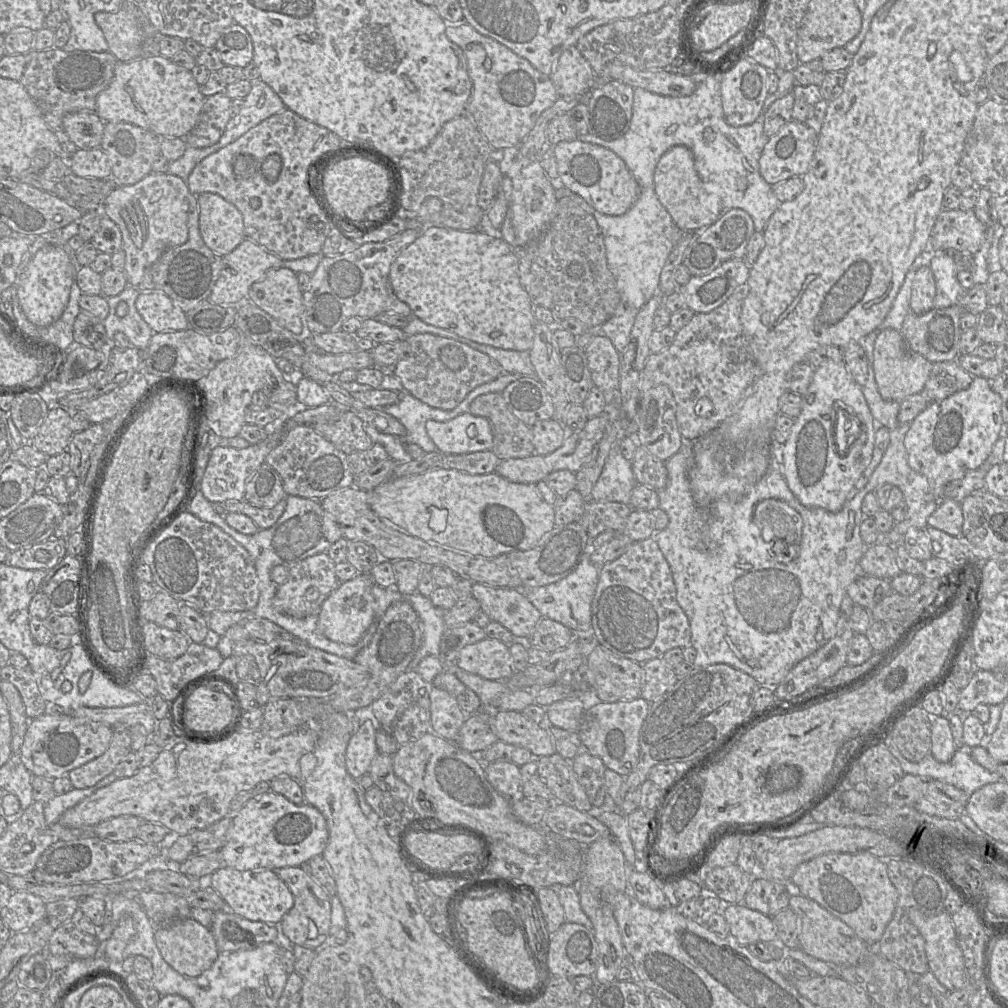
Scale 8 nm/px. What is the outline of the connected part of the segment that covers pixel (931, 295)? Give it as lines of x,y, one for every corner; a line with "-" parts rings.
929,264
922,265
915,274
912,288
910,308
914,314
921,315
934,307
936,284

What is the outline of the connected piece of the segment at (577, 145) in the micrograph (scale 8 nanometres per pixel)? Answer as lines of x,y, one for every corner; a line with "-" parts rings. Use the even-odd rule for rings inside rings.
580,139
550,147
562,186
580,196
595,211
608,216
620,216
636,202
639,186
624,161
611,150

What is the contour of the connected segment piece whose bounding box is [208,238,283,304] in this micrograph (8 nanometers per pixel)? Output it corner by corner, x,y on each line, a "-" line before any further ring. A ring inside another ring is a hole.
245,238
232,252
222,257
219,277
209,301
214,304
238,304
248,296
250,287
271,269
283,267
283,260
255,241

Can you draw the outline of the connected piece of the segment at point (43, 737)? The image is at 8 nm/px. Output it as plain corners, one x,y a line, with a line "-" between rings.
44,713
29,721
19,754
33,776
54,780
101,756
112,735
112,728
106,724
78,722
68,715

